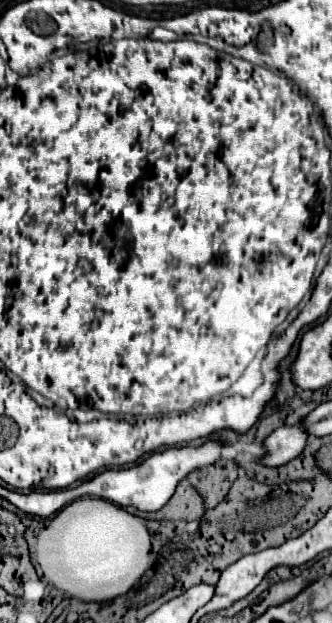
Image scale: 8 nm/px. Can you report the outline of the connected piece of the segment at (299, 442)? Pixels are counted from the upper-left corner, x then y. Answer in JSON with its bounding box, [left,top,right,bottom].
[258,424,308,468]

